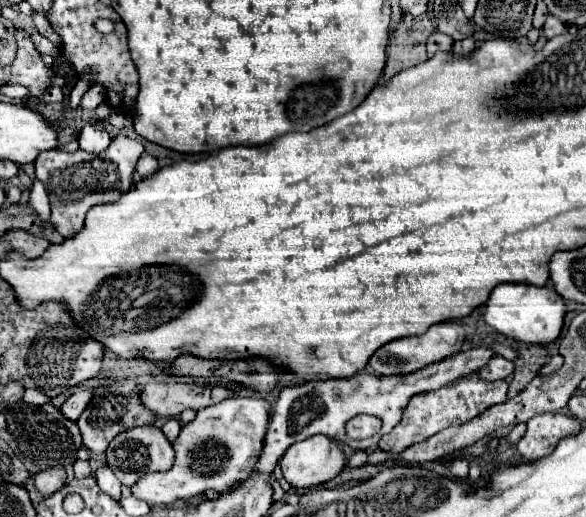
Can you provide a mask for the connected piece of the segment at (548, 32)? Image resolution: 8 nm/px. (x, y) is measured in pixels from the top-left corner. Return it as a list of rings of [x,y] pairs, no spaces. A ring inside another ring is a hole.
[[[548,16],[546,24],[544,24],[544,28],[542,28],[544,38],[550,40],[550,38],[554,38],[554,36],[558,36],[558,34],[564,34],[564,32],[566,32],[566,26],[564,26],[556,16]]]

